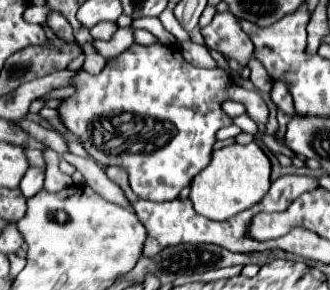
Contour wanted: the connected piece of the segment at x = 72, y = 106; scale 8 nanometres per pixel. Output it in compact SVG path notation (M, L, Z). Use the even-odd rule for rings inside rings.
M152 43L152 45L146 45L146 47L144 47L144 45L132 45L132 47L126 49L122 55L118 55L118 57L114 57L114 59L108 59L106 69L104 69L98 77L92 77L92 75L88 75L88 73L82 71L82 73L74 79L74 85L78 87L76 95L70 97L70 99L64 99L64 103L58 107L64 125L86 145L84 149L96 159L98 165L102 165L102 167L114 165L114 157L120 157L120 165L126 167L126 171L128 171L128 175L130 175L130 187L132 187L132 191L134 191L140 199L150 199L150 201L172 201L172 199L176 199L178 193L208 165L210 155L212 155L212 145L214 145L214 141L216 141L216 131L222 129L224 125L232 125L232 119L222 111L222 103L224 103L224 101L232 100L244 103L248 117L254 119L256 123L262 123L262 125L264 125L266 119L268 119L268 107L266 107L266 103L262 97L260 97L258 93L254 93L254 91L246 91L246 89L234 85L232 79L230 79L230 75L226 73L226 69L220 69L220 67L216 67L216 69L198 69L198 67L194 67L192 63L188 63L176 47L166 47L166 45L162 45L162 43ZM124 113L130 113L130 115L132 115L132 121L130 121L130 123L116 123L116 127L114 127L112 119L118 121L120 115L124 115ZM168 157L180 157L180 165L178 165L176 161L168 159Z

